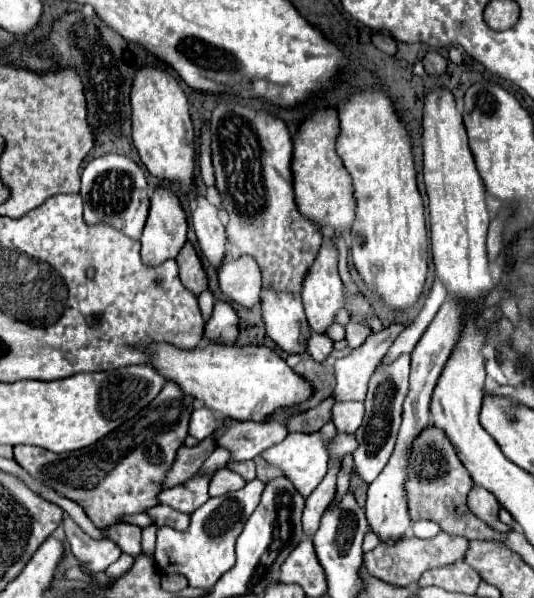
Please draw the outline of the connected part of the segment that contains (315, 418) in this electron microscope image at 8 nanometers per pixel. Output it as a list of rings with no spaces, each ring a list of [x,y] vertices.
[[[329,398],[329,400],[323,400],[317,408],[307,410],[305,414],[293,416],[289,420],[289,432],[305,432],[305,434],[317,432],[323,424],[327,424],[331,420],[333,404],[335,404],[335,398]]]

